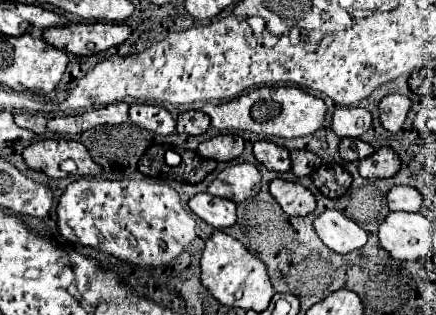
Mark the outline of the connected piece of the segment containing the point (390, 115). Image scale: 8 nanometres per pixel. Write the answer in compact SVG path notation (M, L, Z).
M389 94L379 102L379 122L389 132L399 132L405 116L411 108L411 100L403 94Z

